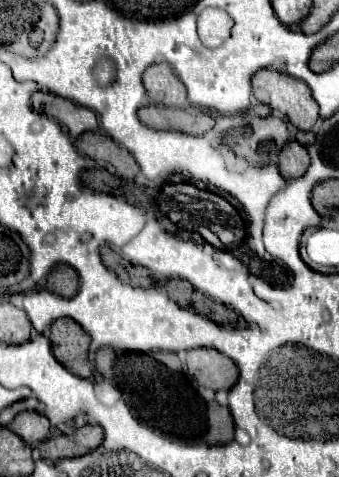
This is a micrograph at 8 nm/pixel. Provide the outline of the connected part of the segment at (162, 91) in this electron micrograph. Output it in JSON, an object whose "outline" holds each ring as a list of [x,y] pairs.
{"outline":[[[152,64],[144,72],[142,82],[154,104],[174,106],[174,108],[188,106],[184,84],[166,64]]]}

